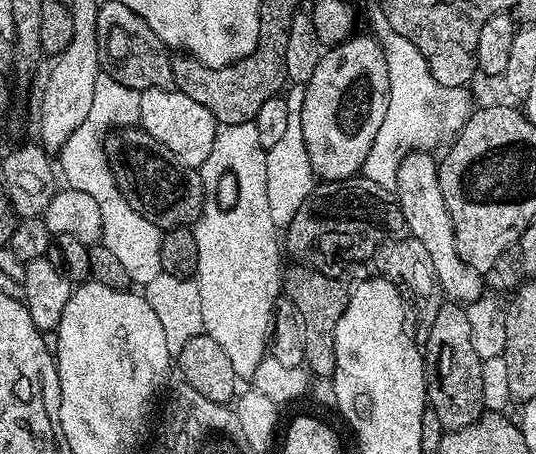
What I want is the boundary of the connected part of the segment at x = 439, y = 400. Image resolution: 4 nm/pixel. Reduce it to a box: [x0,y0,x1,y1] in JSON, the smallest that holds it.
[424,301,484,431]

